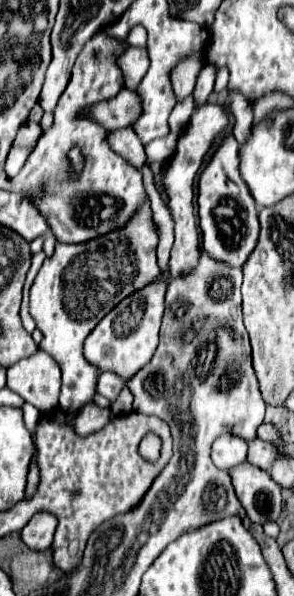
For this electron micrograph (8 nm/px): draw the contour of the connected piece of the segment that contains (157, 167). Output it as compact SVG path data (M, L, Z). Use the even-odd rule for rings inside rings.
M168 160L151 163L150 167L154 173L153 181L154 181L155 187L163 200L163 204L165 204L165 206L168 207L167 206L168 198L166 197L166 195L162 190L162 179L168 167Z

